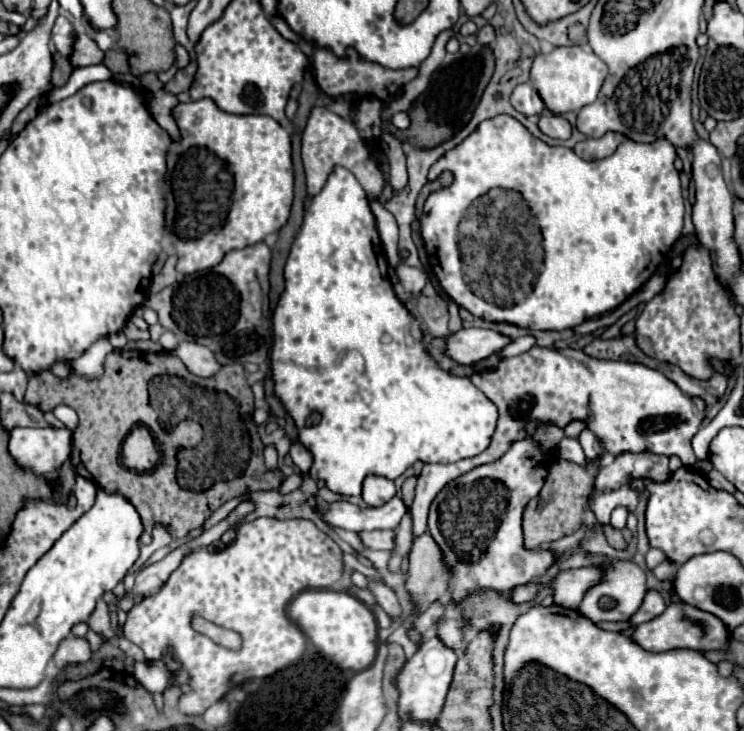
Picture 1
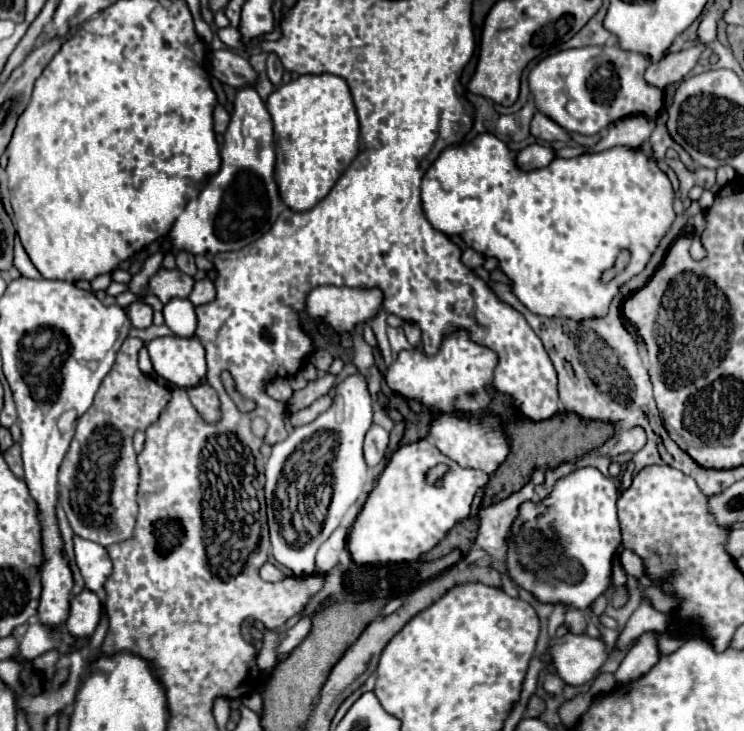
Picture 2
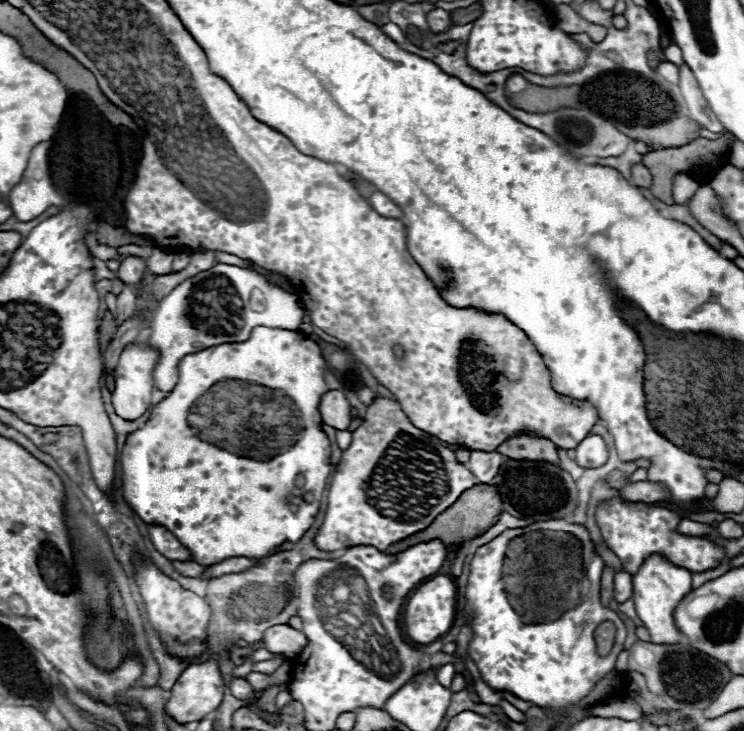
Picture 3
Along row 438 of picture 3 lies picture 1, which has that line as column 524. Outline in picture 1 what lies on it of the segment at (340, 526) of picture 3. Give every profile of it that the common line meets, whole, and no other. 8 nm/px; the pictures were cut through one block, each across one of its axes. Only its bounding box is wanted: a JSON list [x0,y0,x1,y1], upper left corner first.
[412,346,706,536]

